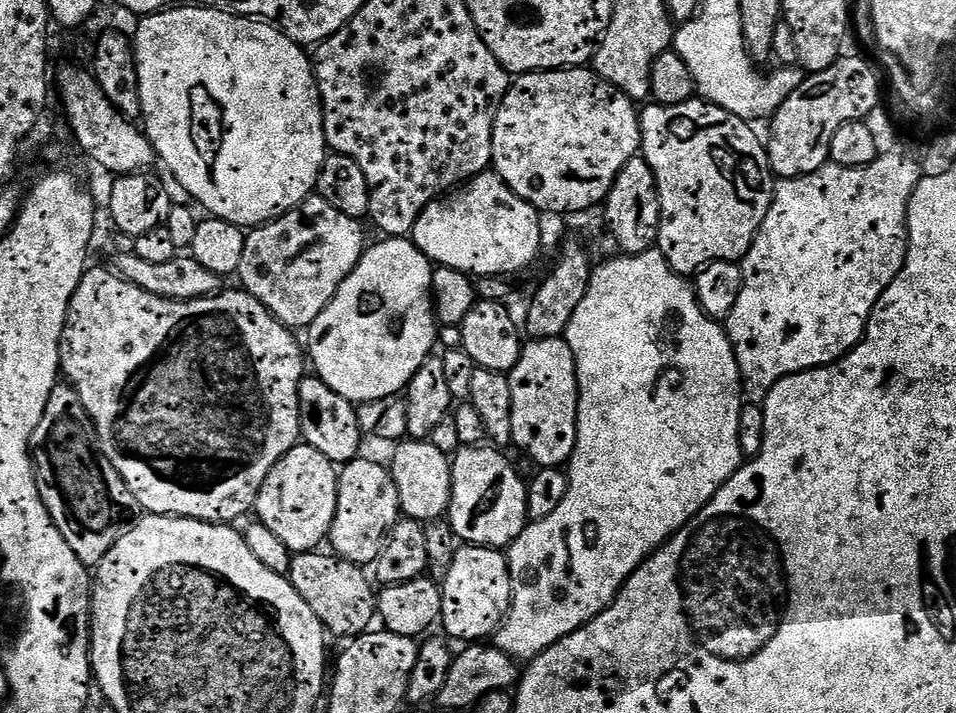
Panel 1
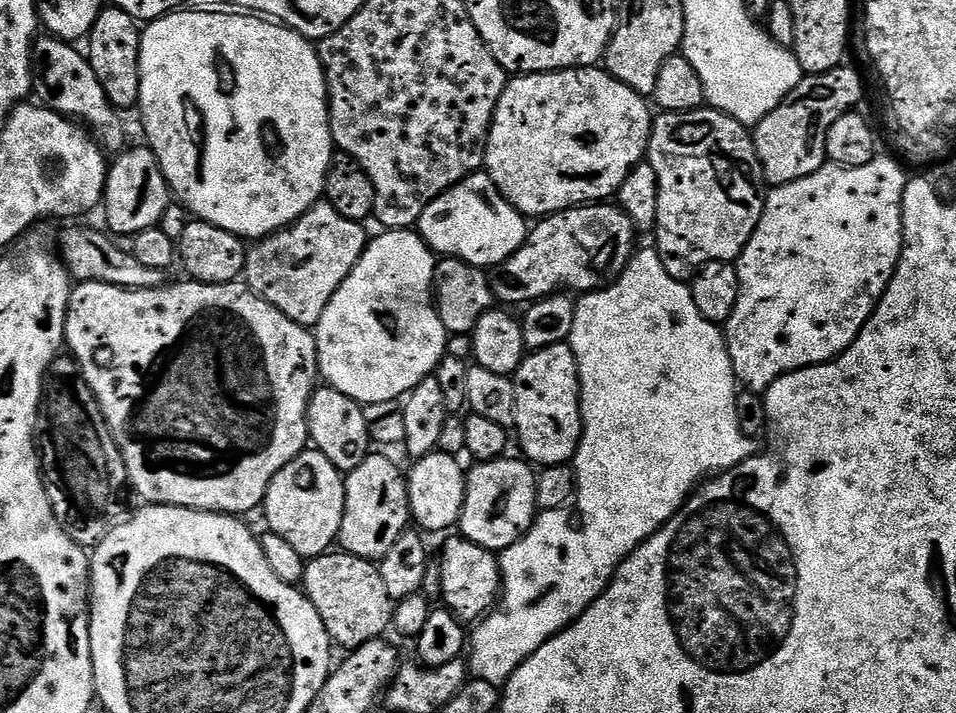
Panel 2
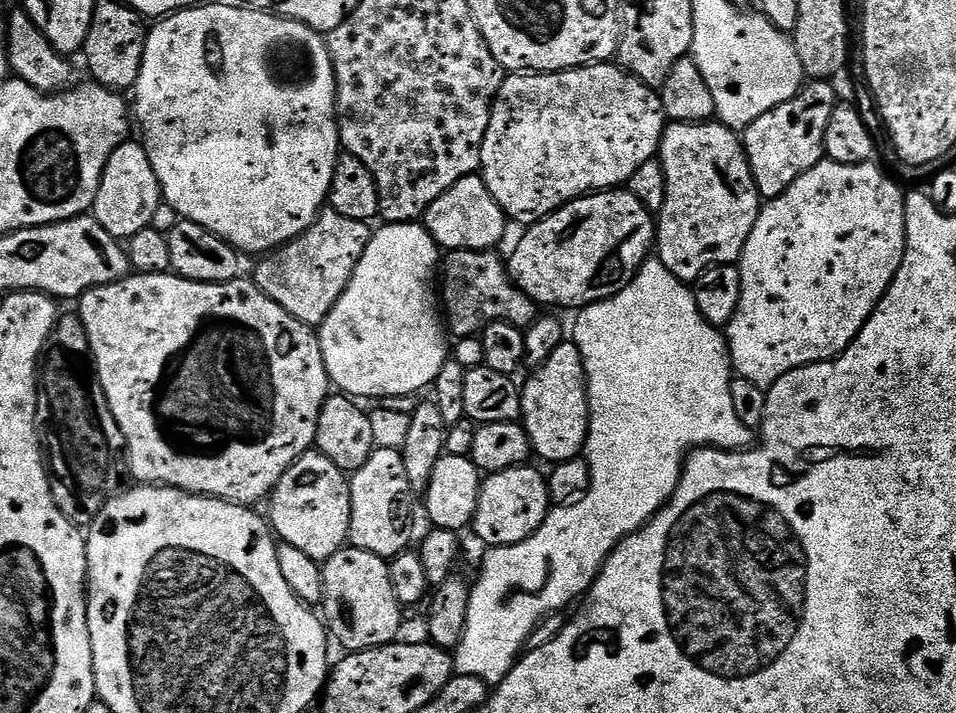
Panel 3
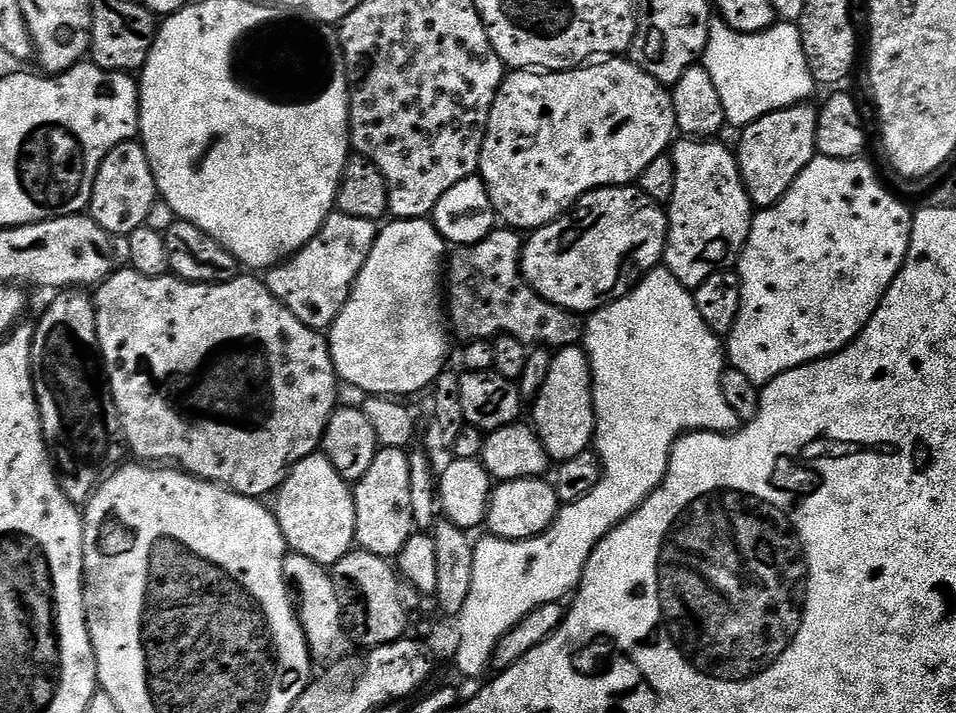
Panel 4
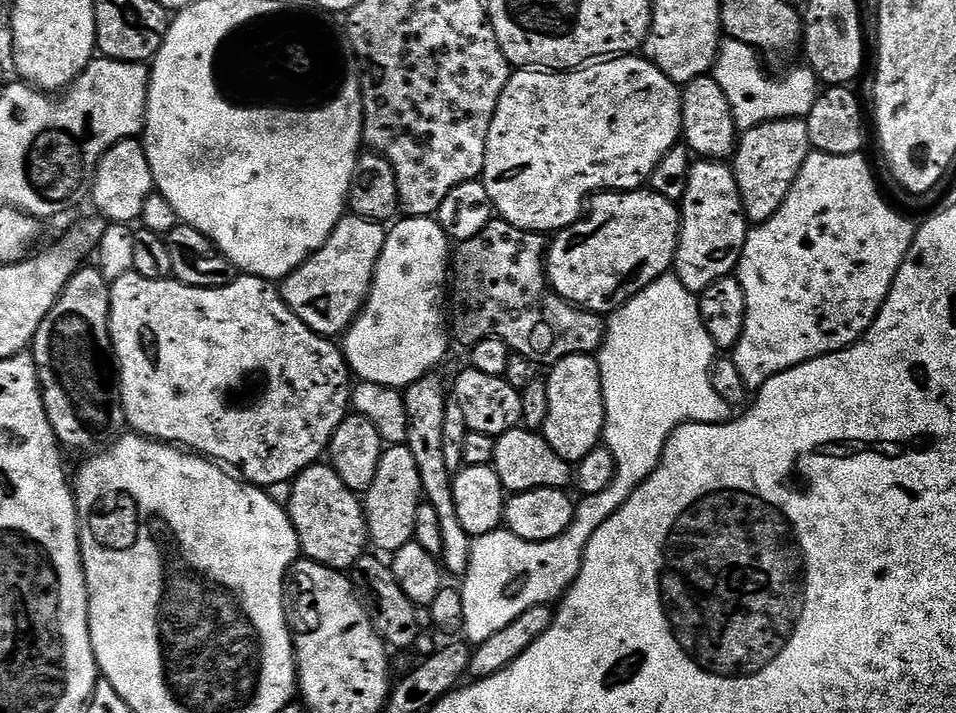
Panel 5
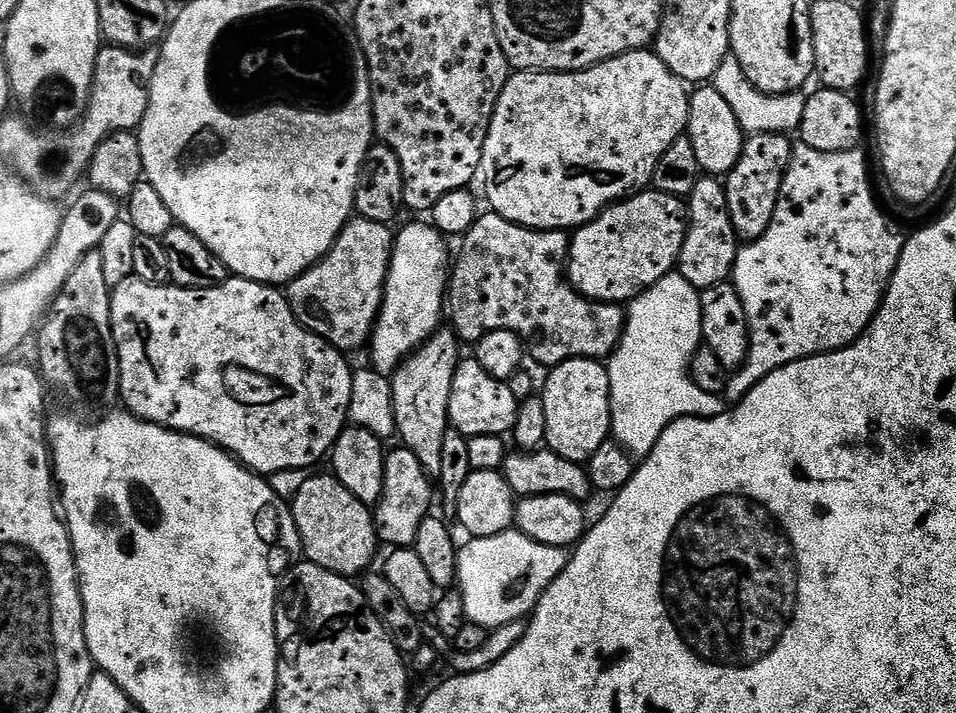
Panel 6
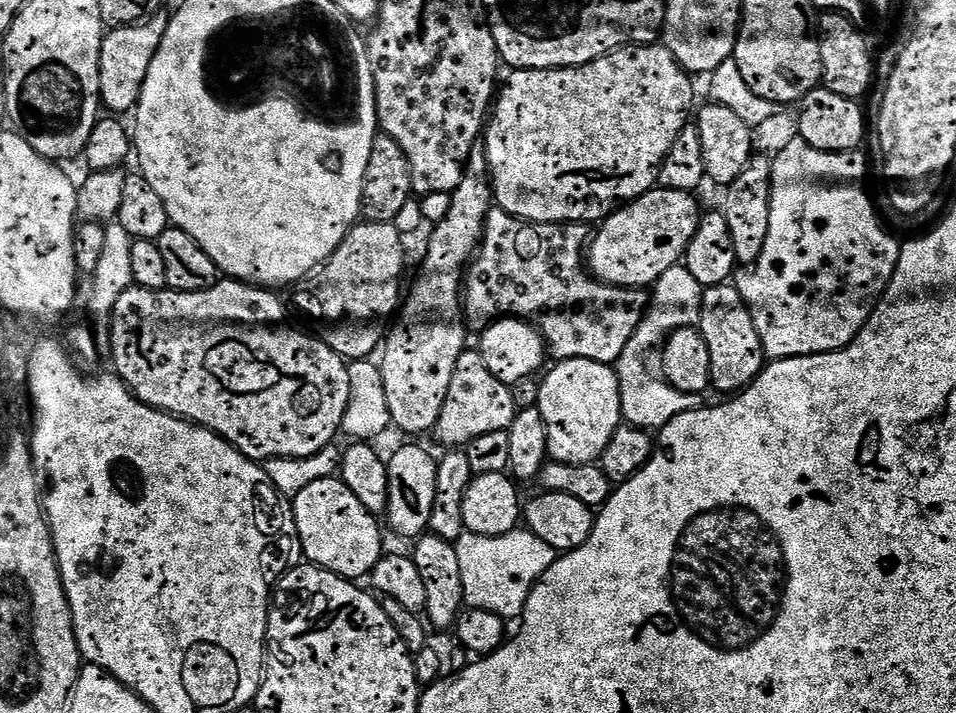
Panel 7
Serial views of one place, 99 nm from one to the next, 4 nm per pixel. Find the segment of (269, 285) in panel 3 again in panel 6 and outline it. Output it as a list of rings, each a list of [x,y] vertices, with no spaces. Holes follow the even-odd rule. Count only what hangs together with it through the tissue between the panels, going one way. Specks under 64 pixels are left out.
[[[349,219],[331,250],[287,285],[288,305],[297,320],[335,348],[349,350],[363,340],[365,343],[375,325],[380,301],[384,299],[384,279],[388,276],[393,239],[394,232],[388,224]]]

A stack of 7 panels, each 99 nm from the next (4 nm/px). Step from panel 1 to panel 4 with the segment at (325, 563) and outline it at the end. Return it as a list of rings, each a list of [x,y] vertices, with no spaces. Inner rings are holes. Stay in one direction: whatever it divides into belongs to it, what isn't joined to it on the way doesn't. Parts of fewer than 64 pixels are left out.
[[[353,550],[347,552],[337,564],[331,565],[330,575],[336,582],[336,591],[342,597],[342,603],[346,613],[346,624],[350,629],[350,636],[353,641],[356,640],[360,644],[365,644],[365,649],[371,650],[378,646],[386,646],[393,644],[395,640],[405,639],[408,628],[409,609],[402,606],[402,602],[398,602],[398,586],[401,577],[398,575],[397,569],[392,568],[385,557],[378,554],[370,554],[363,550]]]

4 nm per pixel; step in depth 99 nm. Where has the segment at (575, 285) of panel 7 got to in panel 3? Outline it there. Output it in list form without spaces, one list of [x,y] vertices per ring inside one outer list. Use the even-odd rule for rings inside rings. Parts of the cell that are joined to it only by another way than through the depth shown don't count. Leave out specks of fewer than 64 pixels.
[[[457,248],[449,251],[442,260],[442,312],[446,317],[446,328],[453,337],[474,336],[483,333],[487,324],[506,322],[521,330],[527,329],[538,318],[538,305],[526,293],[516,286],[508,277],[508,266],[505,257],[499,256],[499,251],[470,250]]]

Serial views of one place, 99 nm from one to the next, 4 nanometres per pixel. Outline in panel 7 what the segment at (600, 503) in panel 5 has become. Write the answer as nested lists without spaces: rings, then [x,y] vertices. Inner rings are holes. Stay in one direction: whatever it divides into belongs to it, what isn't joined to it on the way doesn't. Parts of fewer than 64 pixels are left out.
[[[683,263],[675,264],[654,285],[654,297],[649,305],[649,312],[644,316],[643,323],[630,338],[626,350],[622,350],[622,358],[616,361],[614,367],[620,379],[620,397],[624,410],[623,419],[633,428],[659,430],[678,414],[689,412],[692,408],[701,407],[699,395],[690,392],[679,392],[673,384],[669,384],[662,375],[658,363],[658,353],[662,345],[673,332],[680,328],[690,328],[700,323],[700,311],[704,301],[704,288],[690,274]],[[517,530],[501,536],[466,534],[455,541],[455,545],[467,607],[490,610],[505,618],[523,617],[532,588],[558,559],[555,550],[527,530]]]

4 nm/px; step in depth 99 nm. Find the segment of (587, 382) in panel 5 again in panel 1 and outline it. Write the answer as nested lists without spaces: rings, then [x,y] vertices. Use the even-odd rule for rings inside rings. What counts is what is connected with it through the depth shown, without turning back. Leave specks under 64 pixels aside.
[[[563,338],[529,339],[508,381],[512,399],[512,444],[520,447],[540,468],[567,465],[576,445],[580,401],[576,359],[568,341]]]

